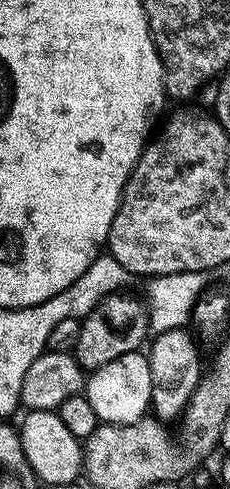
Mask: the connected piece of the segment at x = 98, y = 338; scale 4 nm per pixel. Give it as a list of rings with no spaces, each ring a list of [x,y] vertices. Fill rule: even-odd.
[[[126,291],[108,294],[87,317],[81,318],[80,339],[76,339],[73,355],[83,370],[99,369],[104,363],[112,363],[112,359],[120,359],[120,355],[136,353],[143,348],[150,329],[148,309],[139,298],[138,302],[128,294]]]

